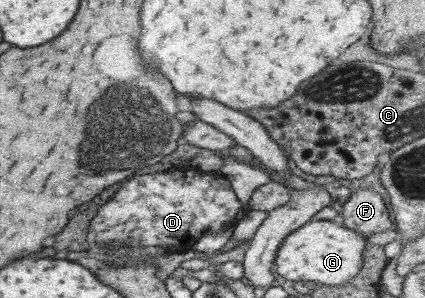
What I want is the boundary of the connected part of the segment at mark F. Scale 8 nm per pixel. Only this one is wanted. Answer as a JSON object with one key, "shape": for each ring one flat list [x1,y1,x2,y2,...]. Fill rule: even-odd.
{"shape":[[361,186,343,200,342,215,338,221,346,229,366,238,394,225,386,198,382,198,382,194,369,187]]}

